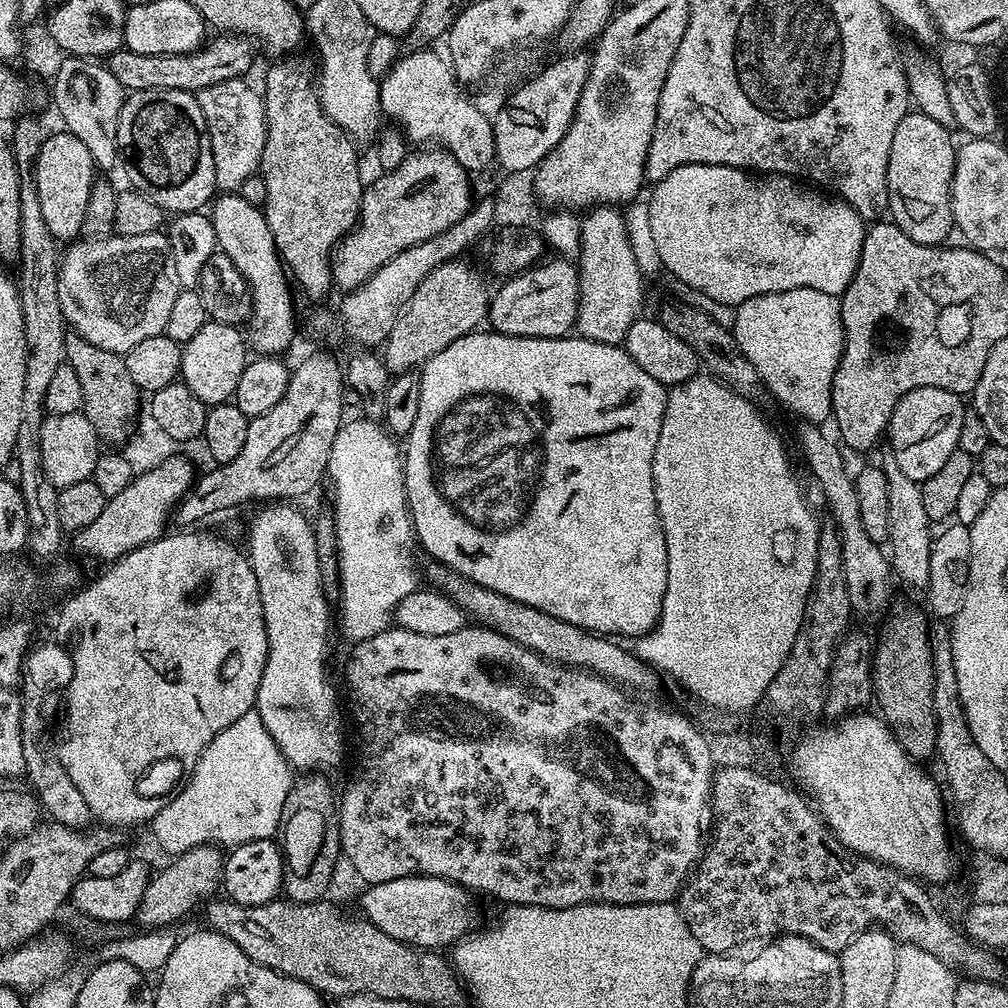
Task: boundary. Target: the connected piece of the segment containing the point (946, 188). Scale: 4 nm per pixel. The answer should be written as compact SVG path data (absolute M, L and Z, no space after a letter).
M915 110L898 122L898 130L894 130L894 142L890 142L890 162L888 163L888 206L891 223L897 224L914 242L943 245L948 231L953 231L952 223L952 179L956 165L957 145L952 144L953 133L944 128L934 118L926 118L926 114Z

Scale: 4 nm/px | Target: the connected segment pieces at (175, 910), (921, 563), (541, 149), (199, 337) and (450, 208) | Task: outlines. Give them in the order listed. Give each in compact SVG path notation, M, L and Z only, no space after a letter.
M203 844L197 848L191 848L185 852L179 853L160 873L153 875L148 881L148 885L144 888L142 894L142 902L136 908L136 915L134 917L135 923L142 925L145 929L165 929L171 925L171 920L180 920L196 903L207 901L209 898L217 895L218 889L222 884L222 877L224 874L224 858L225 853L221 851L215 844Z
M884 450L878 460L878 467L886 474L888 505L890 513L890 534L887 547L890 549L890 563L897 581L908 588L927 589L930 582L930 556L934 539L934 524L928 519L926 505L922 503L922 490L917 481L906 478L898 470L898 462L890 450Z
M568 50L557 60L552 60L537 76L532 76L491 117L494 136L495 163L504 167L505 173L535 169L562 142L562 134L570 126L576 113L582 86L590 74L592 57L584 50Z
M209 320L202 326L202 330L198 330L198 334L194 334L194 338L190 338L188 344L183 345L180 354L179 379L206 406L229 403L236 395L238 378L242 378L242 370L249 362L250 352L247 351L249 352L245 333L237 325Z
M424 146L404 157L404 161L392 172L384 172L371 185L365 187L360 203L360 219L358 226L347 232L336 245L332 254L332 282L337 289L351 290L362 286L374 270L386 266L394 254L402 254L410 246L418 242L426 242L426 238L434 238L434 234L442 234L454 226L471 210L474 203L472 184L468 181L469 169L460 164L451 152L440 146Z

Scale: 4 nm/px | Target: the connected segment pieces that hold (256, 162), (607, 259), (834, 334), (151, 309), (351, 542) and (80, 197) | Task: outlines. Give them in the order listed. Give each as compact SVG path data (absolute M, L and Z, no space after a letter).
M243 79L227 80L198 93L200 109L206 118L210 146L214 154L216 186L221 193L235 193L246 178L257 175L266 142L264 101L261 93Z
M597 206L587 209L580 220L580 297L575 331L603 344L623 345L630 326L641 319L640 307L644 304L646 276L635 261L624 215L619 207Z
M799 288L798 290L782 290L750 298L746 302L735 305L736 317L730 329L733 338L738 342L742 354L750 358L754 370L758 370L760 383L772 394L784 408L789 408L801 421L827 425L832 420L832 383L834 370L838 370L838 362L844 349L844 327L840 313L840 301L830 294L822 294L822 290Z
M163 231L137 236L113 234L105 240L80 238L69 243L60 258L58 302L64 323L102 350L127 354L142 338L161 335L180 291Z
M365 418L358 420L349 419L347 422L341 423L338 434L334 438L334 446L330 450L330 458L328 459L328 470L326 473L327 483L332 483L332 505L330 511L334 518L334 530L336 531L336 545L340 551L338 557L338 597L340 596L340 612L338 608L338 632L345 636L346 639L352 640L353 645L361 644L364 640L374 638L374 634L382 634L393 623L394 613L398 602L402 602L402 598L406 598L406 594L417 591L420 576L416 573L416 564L412 561L412 552L408 549L408 543L413 543L414 529L412 526L412 518L408 515L408 496L404 492L404 466L402 463L402 452L398 447L397 441L379 423L370 421Z
M67 130L59 131L41 139L40 153L36 155L34 165L34 179L38 203L42 206L42 218L50 234L54 234L58 242L72 242L80 236L82 218L86 218L86 202L90 200L92 183L98 178L98 165L93 149L85 141Z

